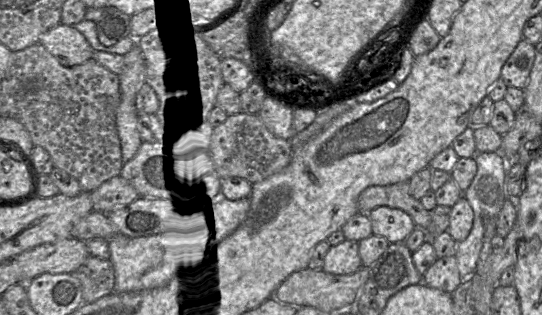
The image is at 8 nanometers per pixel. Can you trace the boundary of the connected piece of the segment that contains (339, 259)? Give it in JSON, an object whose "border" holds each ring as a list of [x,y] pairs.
{"border":[[[344,240],[328,250],[322,270],[333,275],[349,275],[361,267],[358,242]]]}

